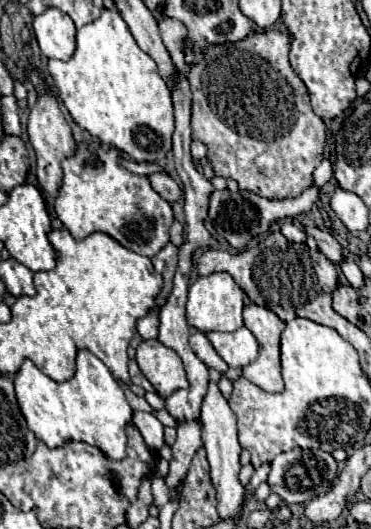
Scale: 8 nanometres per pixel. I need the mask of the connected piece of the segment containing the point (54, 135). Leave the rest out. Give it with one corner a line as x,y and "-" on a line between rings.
43,84
43,92
39,94
39,100
35,104
35,108
31,108
29,112
29,120
27,120
27,134
31,140
31,146
35,150
37,156
37,180
41,184
41,188
57,198
59,196
59,188
61,188
61,178
63,178
63,170
61,170
61,162
65,158
71,158
77,152
77,142
73,140
71,128
65,122
57,100
47,92
45,84

